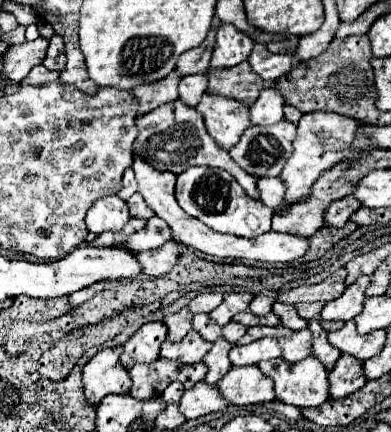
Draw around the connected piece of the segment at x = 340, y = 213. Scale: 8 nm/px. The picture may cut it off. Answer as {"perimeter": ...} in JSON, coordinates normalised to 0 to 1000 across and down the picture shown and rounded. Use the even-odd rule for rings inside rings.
{"perimeter":[[[898,451],[867,461],[867,465],[852,465],[836,484],[831,484],[831,498],[826,498],[826,512],[836,525],[877,525],[893,507],[898,493],[908,493],[918,484],[918,470],[908,470],[908,461],[898,461]]]}

